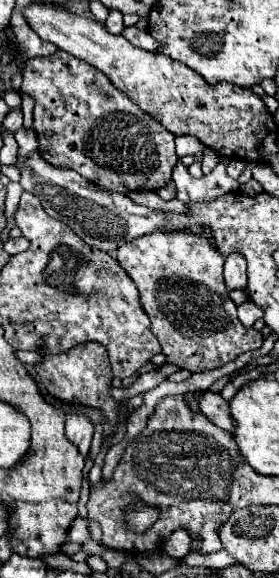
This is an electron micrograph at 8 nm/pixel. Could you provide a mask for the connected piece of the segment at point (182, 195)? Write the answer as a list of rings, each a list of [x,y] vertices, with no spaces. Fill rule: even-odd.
[[[178,162],[176,170],[172,172],[172,178],[176,182],[176,198],[180,202],[210,202],[218,196],[224,196],[228,192],[234,192],[236,188],[240,188],[240,184],[228,176],[226,172],[226,164],[218,164],[210,176],[202,176],[202,178],[192,178],[186,170],[186,166],[182,166]]]

